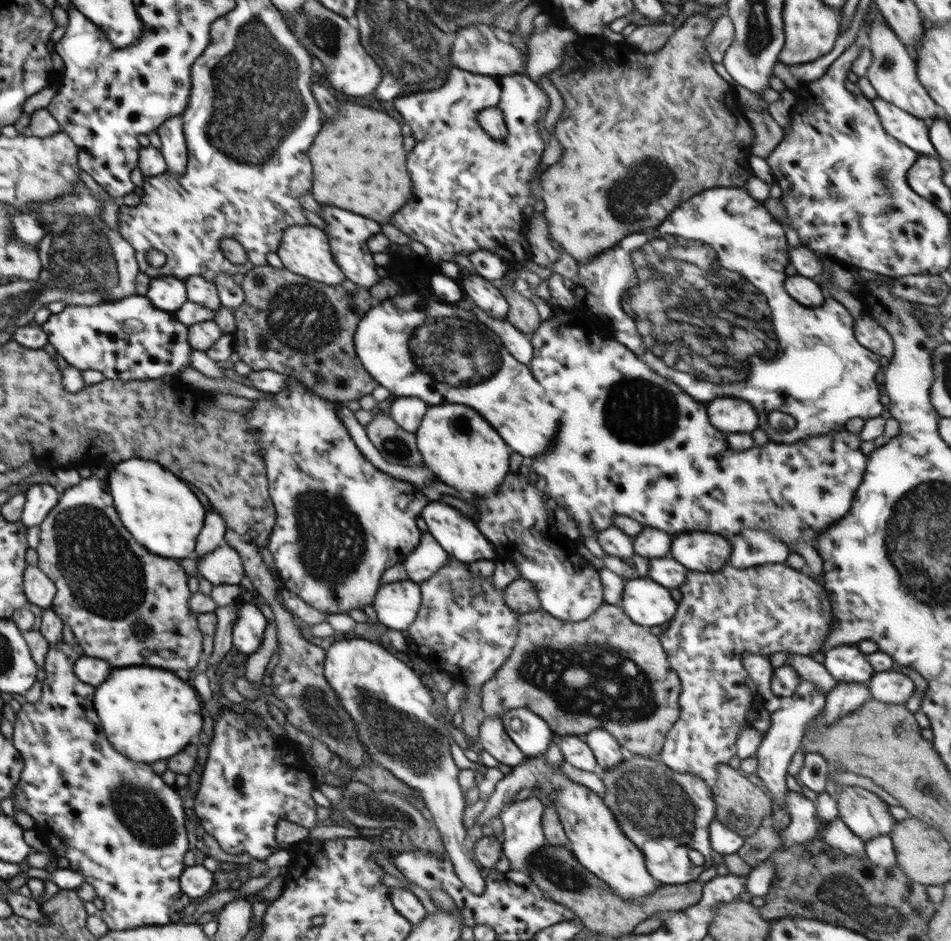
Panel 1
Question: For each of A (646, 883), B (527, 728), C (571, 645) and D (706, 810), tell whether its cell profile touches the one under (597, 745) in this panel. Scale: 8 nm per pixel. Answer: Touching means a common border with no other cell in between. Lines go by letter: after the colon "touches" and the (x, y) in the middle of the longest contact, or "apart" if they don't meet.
A: apart
B: apart
C: touches (610, 734)
D: touches (614, 766)

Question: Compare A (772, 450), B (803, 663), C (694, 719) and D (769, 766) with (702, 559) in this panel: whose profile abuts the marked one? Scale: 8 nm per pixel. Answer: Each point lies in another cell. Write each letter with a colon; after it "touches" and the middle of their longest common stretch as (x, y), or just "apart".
A: touches (703, 531)
B: apart
C: touches (708, 571)
D: apart

